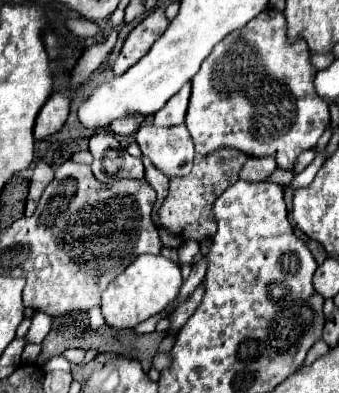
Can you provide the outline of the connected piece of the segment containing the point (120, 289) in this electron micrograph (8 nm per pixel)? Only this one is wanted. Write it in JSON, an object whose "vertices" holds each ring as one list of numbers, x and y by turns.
{"vertices":[[161,254,139,256,103,292,103,302,101,302,103,318,105,318,107,326,117,328,117,330,135,328,143,320,147,320,147,318,155,316,157,312,165,310,177,298,181,284,183,284,181,268,173,260,169,260]]}

